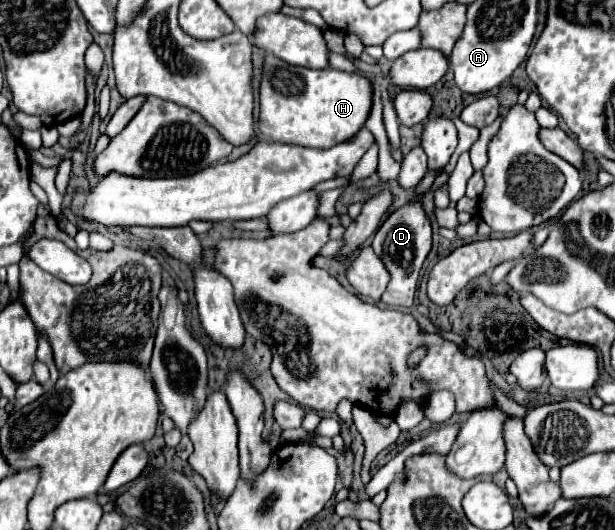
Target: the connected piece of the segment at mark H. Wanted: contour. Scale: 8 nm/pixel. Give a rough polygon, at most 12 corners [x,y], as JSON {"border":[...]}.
{"border":[[266,54],[258,132],[330,148],[372,106],[358,74]]}

